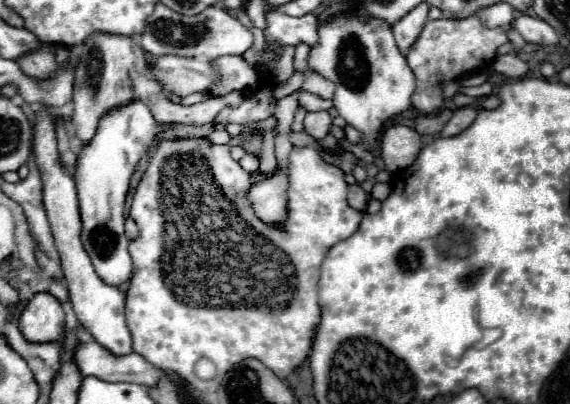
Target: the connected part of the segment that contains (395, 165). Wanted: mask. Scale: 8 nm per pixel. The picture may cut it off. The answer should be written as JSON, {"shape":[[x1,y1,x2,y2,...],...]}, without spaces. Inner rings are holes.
{"shape":[[393,125,381,135,381,157,391,173,407,169,417,159,421,147,423,137,415,129,403,125]]}

